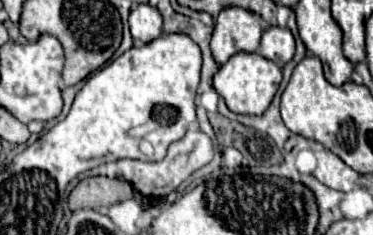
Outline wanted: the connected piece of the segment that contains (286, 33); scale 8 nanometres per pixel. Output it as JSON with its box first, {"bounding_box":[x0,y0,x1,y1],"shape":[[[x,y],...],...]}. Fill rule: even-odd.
{"bounding_box":[258,28,294,68],"shape":[[[266,28],[260,40],[258,54],[276,62],[282,68],[294,56],[294,36],[288,28]]]}

